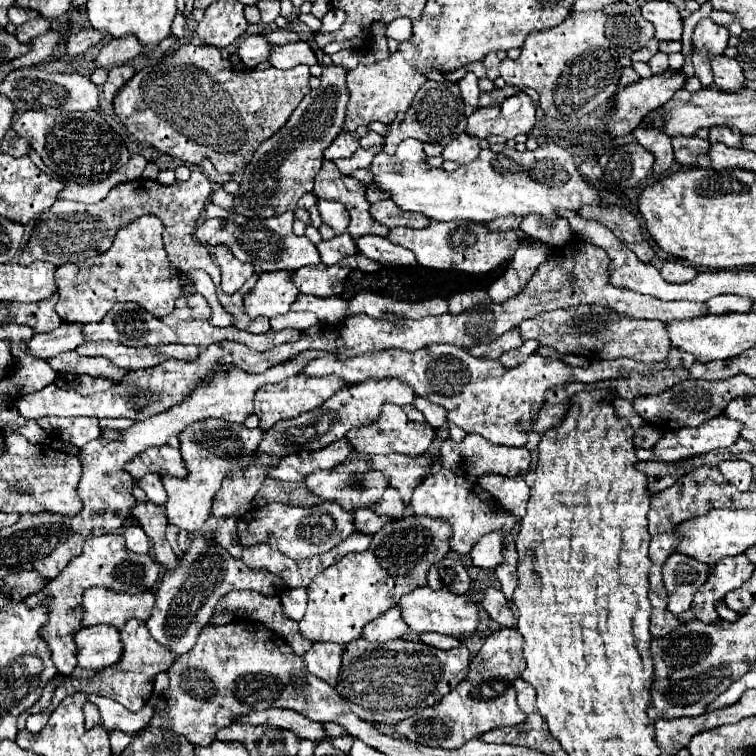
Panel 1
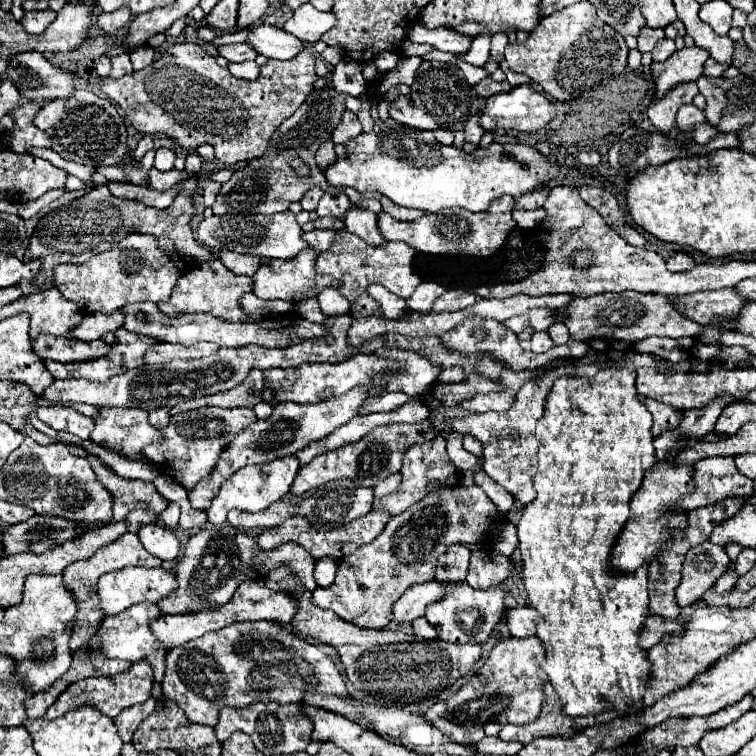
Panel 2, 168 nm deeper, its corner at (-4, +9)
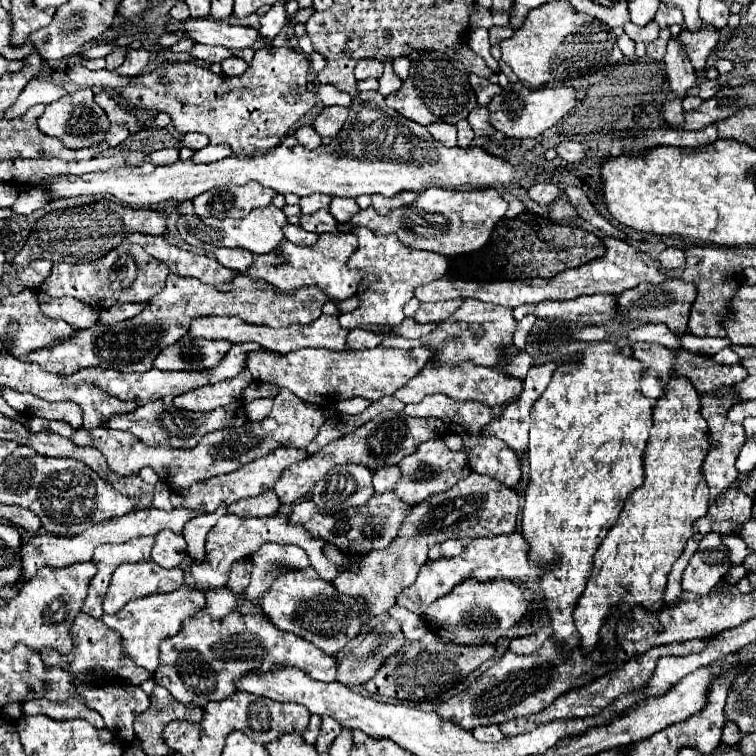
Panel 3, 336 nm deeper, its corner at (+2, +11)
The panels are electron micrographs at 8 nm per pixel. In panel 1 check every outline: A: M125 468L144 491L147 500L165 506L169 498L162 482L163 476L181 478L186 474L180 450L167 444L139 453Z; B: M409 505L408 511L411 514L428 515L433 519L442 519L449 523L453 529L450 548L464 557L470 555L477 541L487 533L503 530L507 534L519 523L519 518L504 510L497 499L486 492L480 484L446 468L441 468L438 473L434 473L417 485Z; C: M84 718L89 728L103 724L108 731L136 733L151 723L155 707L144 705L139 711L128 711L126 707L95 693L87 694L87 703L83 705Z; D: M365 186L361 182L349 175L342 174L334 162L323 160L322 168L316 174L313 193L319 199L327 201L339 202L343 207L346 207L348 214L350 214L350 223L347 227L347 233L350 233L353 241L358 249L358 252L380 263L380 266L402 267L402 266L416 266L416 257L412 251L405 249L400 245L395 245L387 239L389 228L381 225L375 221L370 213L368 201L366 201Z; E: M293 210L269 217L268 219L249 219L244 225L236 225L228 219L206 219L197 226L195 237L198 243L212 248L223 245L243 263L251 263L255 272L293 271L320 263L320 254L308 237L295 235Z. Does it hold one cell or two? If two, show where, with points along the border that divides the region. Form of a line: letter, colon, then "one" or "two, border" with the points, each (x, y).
A: two, border (162, 476), (154, 472), (148, 472), (135, 481)
B: one
C: two, border (87, 702), (91, 702), (98, 709), (101, 723)
D: two, border (386, 237), (377, 234), (361, 234), (353, 239)
E: one

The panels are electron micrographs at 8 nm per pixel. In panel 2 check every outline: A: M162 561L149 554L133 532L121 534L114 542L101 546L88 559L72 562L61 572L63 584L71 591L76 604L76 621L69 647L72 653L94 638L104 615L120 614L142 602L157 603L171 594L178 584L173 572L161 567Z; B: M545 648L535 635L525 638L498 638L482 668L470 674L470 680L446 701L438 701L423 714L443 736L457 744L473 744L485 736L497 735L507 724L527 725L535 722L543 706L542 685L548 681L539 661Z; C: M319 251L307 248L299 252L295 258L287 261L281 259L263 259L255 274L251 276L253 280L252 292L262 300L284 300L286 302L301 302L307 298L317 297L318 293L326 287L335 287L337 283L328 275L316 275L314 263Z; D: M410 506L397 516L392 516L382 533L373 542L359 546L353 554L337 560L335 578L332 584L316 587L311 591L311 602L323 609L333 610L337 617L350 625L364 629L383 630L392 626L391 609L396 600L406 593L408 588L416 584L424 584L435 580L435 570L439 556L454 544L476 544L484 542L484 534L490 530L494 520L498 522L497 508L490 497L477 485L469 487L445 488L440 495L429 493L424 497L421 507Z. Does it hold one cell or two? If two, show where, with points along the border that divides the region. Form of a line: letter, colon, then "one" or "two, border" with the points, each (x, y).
A: two, border (161, 567), (129, 566), (104, 573), (96, 582), (96, 592), (101, 610), (105, 614)
B: one
C: one
D: one

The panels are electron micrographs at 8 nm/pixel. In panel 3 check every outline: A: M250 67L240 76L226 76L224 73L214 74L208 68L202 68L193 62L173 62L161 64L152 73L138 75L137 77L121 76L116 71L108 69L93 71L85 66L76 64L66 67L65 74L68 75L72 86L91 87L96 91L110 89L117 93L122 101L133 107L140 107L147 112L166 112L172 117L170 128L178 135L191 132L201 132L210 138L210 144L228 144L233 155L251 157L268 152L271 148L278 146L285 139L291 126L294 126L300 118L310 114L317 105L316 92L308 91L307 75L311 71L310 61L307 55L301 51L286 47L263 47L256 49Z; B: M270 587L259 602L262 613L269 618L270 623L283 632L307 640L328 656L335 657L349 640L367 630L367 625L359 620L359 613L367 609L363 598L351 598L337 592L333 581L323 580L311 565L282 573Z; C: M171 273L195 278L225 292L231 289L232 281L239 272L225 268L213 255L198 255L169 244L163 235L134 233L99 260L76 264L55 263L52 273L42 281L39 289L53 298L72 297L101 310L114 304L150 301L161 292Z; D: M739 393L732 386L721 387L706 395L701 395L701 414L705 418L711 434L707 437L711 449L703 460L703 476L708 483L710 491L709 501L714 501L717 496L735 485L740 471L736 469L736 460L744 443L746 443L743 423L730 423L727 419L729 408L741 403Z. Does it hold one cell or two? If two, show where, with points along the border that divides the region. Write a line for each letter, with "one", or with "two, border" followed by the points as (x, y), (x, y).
A: one
B: one
C: two, border (124, 241), (137, 243), (154, 258), (159, 259), (171, 272)
D: one

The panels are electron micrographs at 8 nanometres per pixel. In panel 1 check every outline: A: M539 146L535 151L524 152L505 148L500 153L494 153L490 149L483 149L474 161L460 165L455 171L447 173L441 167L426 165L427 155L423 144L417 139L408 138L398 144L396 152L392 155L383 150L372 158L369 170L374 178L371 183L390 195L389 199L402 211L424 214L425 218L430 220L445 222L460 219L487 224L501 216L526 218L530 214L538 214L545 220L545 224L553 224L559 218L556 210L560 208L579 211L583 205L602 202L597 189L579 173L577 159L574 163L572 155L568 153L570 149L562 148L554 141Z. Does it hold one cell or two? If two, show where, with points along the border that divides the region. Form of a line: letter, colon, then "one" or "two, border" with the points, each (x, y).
A: one

